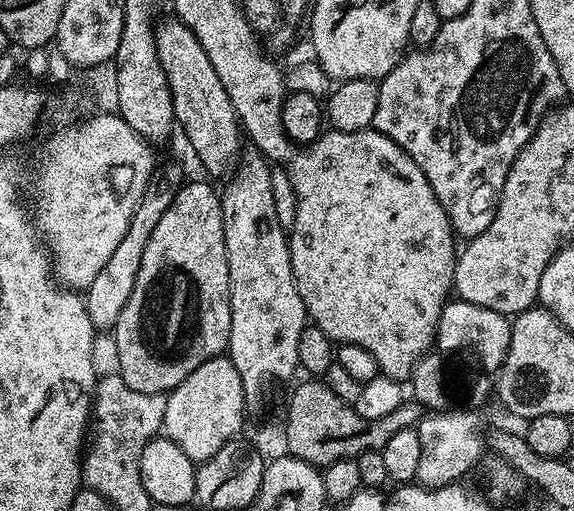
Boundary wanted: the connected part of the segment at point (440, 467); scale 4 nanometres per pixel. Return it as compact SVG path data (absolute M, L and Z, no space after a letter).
M472 408L448 411L429 411L417 422L415 428L419 435L421 453L416 484L426 489L438 489L441 485L451 485L462 480L461 477L481 457L485 449L485 429L481 417Z

